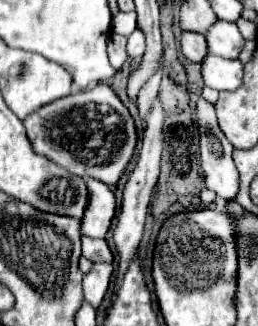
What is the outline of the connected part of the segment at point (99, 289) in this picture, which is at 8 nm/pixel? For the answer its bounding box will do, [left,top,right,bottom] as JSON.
[84,263,114,309]

